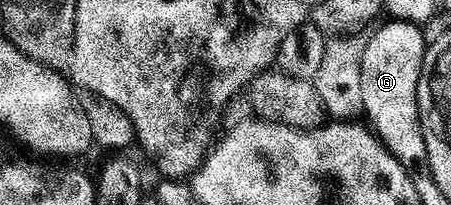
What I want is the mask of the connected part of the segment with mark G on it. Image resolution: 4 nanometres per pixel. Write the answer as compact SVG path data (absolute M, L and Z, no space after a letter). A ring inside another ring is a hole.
M390 19L387 22L387 25L379 24L373 30L375 33L366 37L364 63L360 63L360 83L364 87L362 113L367 117L365 120L374 136L396 159L396 163L406 169L408 179L415 182L424 173L424 160L428 157L416 99L428 41L422 38L423 30L413 21Z

